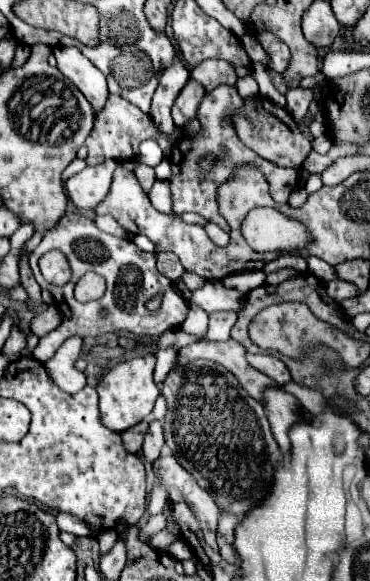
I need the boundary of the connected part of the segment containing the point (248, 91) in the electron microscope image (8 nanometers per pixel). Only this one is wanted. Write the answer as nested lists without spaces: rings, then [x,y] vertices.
[[[248,74],[247,76],[238,78],[236,89],[243,99],[258,95],[259,93],[258,84],[252,74]]]

